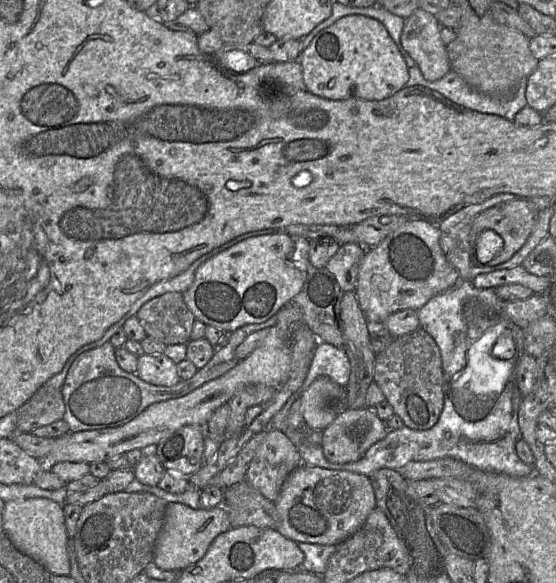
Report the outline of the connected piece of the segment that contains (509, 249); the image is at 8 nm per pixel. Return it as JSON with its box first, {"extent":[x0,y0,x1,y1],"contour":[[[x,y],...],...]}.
{"extent":[469,198,537,266],"contour":[[[516,198],[478,214],[473,220],[469,237],[475,260],[477,240],[485,230],[492,230],[499,234],[503,239],[503,247],[484,265],[495,266],[510,260],[532,233],[537,212],[529,199]]]}

